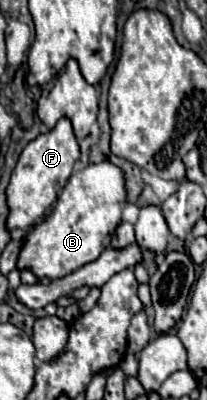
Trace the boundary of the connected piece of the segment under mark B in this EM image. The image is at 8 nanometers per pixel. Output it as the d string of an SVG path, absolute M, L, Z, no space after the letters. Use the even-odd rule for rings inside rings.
M112 163L88 165L68 179L66 187L58 195L52 213L38 223L24 241L18 257L18 269L30 269L38 279L62 279L74 273L78 267L96 261L120 225L122 209L126 205L124 173Z

